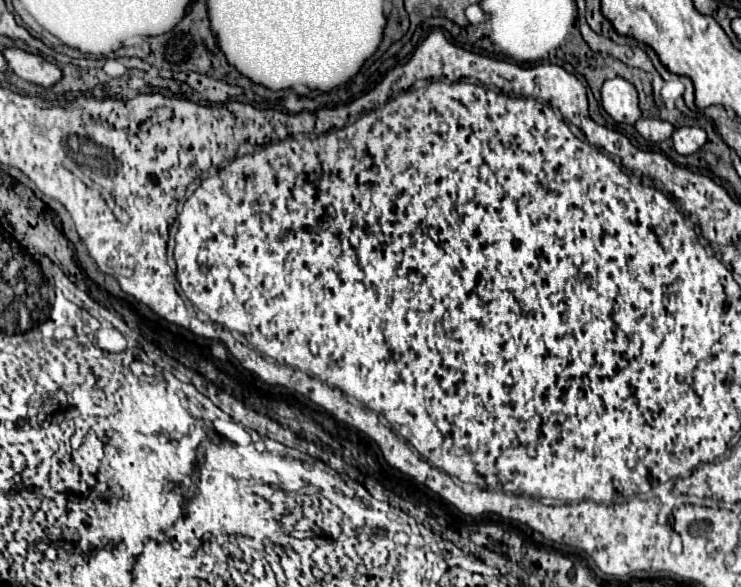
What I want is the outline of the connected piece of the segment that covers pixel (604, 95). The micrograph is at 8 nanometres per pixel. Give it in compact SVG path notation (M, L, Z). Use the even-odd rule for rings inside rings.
M619 76L605 80L601 88L601 104L615 122L635 124L641 118L641 110L637 102L639 102L637 90L631 82Z

